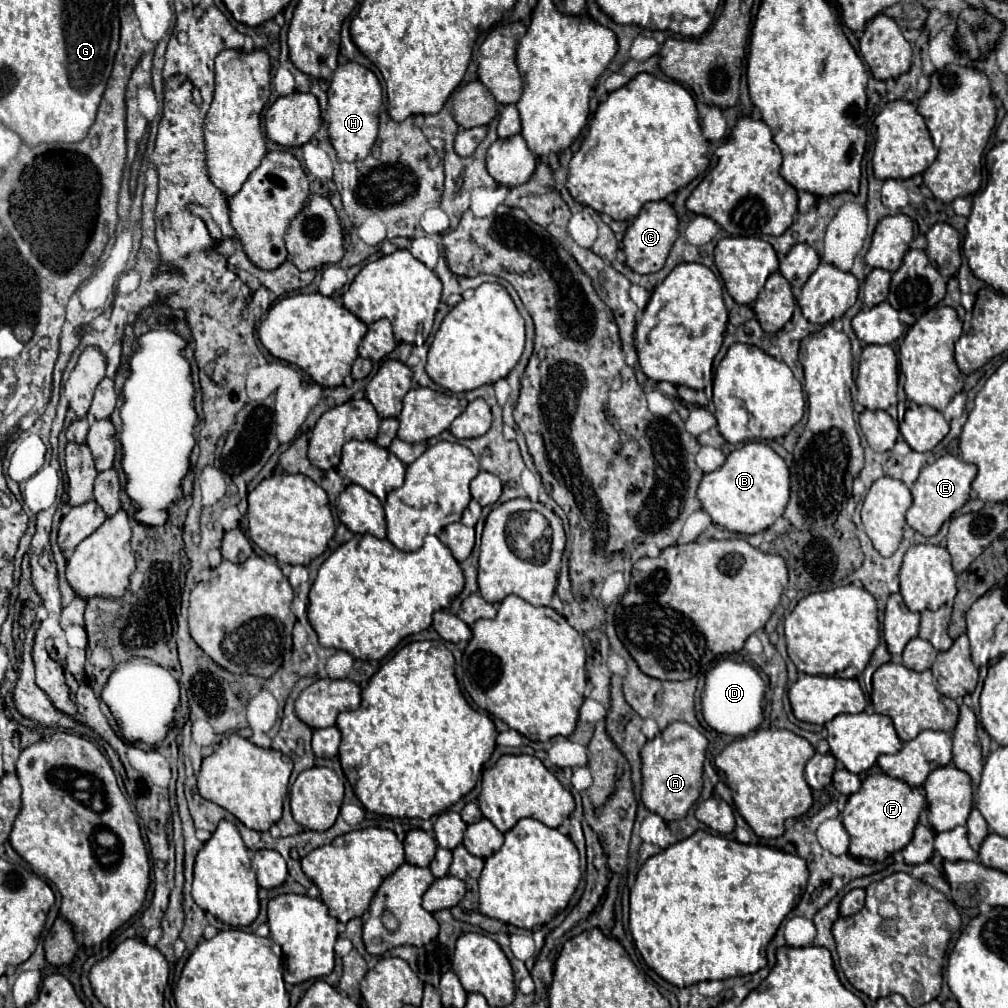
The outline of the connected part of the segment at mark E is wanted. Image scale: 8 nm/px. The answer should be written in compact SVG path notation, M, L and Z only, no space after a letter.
M952 454L940 456L932 464L926 464L922 468L918 480L910 488L914 502L912 502L910 510L906 512L908 526L912 526L916 532L920 532L924 536L934 536L940 530L942 522L952 518L952 514L966 504L974 476L976 476L974 464L968 464L968 462L964 462Z

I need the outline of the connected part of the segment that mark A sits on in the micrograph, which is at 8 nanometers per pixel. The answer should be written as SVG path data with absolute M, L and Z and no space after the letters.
M672 722L656 738L648 740L642 756L642 802L648 810L662 816L666 822L680 820L688 814L702 792L704 784L704 754L708 740L686 722Z

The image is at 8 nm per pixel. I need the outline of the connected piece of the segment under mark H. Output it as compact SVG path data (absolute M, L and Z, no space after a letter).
M346 62L336 68L328 88L328 108L324 120L328 122L330 142L340 160L356 162L370 154L378 136L378 112L382 106L382 86L376 74L358 62Z

